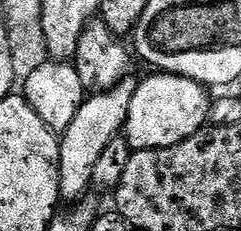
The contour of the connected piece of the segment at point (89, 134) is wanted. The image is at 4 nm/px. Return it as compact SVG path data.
M126 78L108 92L89 95L84 105L74 114L74 122L59 137L60 142L60 194L65 201L75 202L92 188L94 166L106 150L121 135L128 123L128 107L136 93L137 81Z

